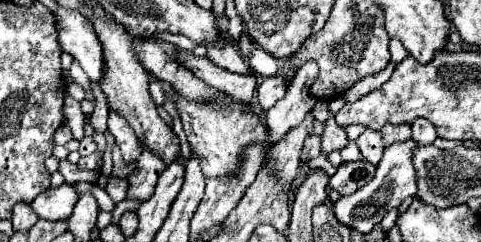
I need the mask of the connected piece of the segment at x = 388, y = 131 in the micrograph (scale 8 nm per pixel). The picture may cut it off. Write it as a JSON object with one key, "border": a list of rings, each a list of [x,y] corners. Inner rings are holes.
{"border":[[[385,124],[385,128],[381,130],[385,146],[391,146],[395,142],[403,142],[411,138],[411,126],[409,124]]]}

